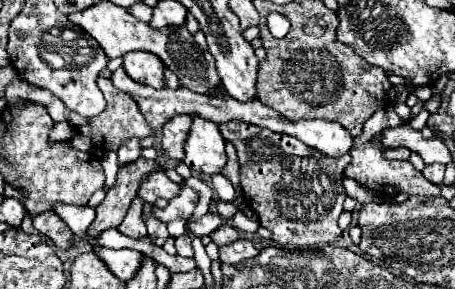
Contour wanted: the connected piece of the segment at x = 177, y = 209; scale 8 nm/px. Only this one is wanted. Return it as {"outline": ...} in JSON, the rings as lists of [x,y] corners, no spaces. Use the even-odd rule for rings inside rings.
{"outline":[[[180,182],[180,188],[182,188],[182,192],[178,192],[178,196],[174,196],[174,200],[170,200],[166,208],[156,208],[153,205],[152,216],[156,216],[164,224],[168,224],[176,218],[188,220],[196,208],[196,204],[198,204],[198,194],[196,194],[196,190],[192,190],[184,182]]]}

